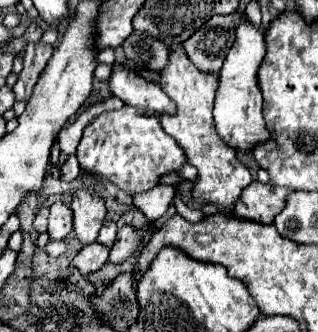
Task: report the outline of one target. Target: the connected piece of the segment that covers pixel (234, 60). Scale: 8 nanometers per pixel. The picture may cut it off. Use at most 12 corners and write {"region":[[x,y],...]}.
{"region":[[235,30],[219,76],[215,124],[235,150],[269,140],[257,72],[265,32]]}

